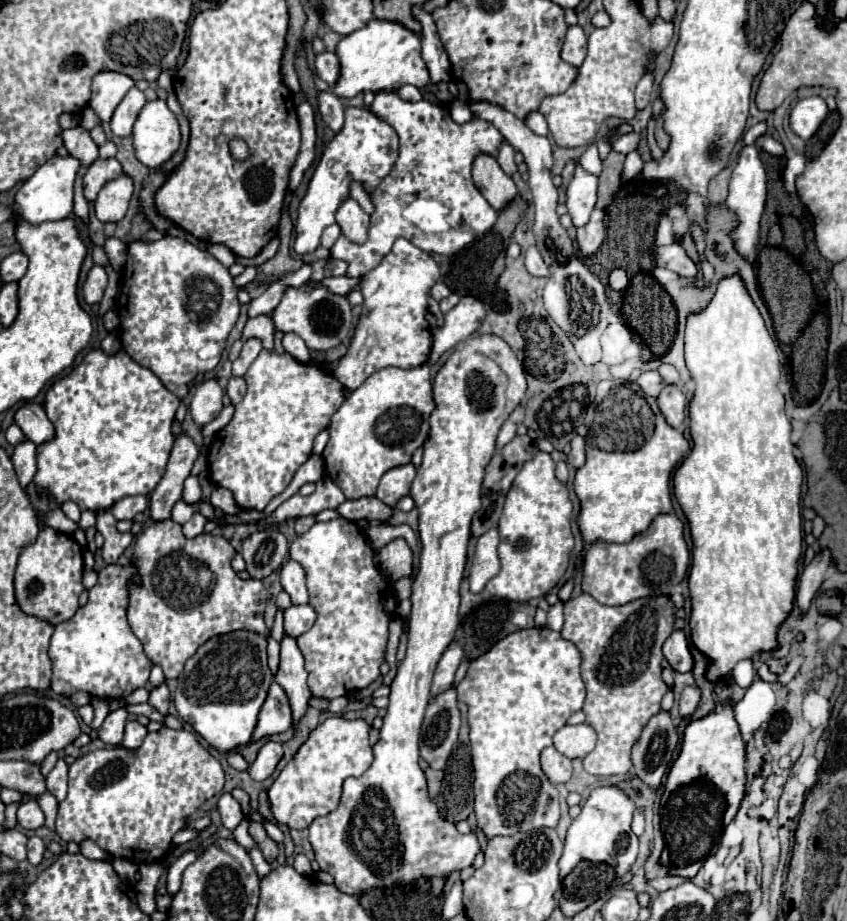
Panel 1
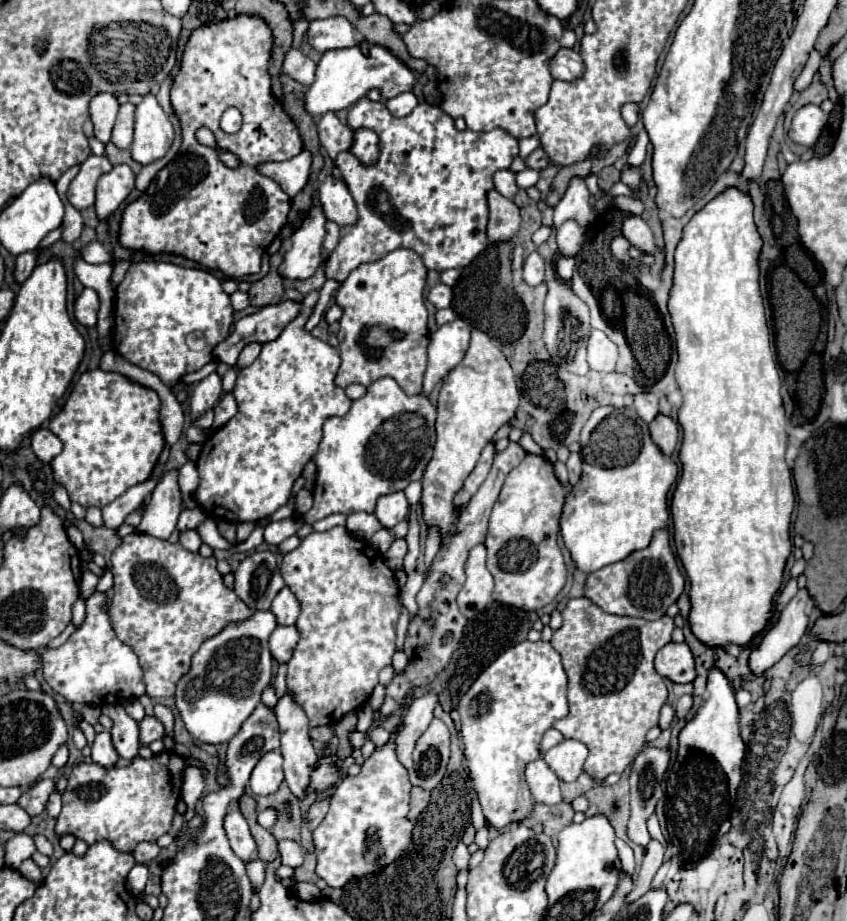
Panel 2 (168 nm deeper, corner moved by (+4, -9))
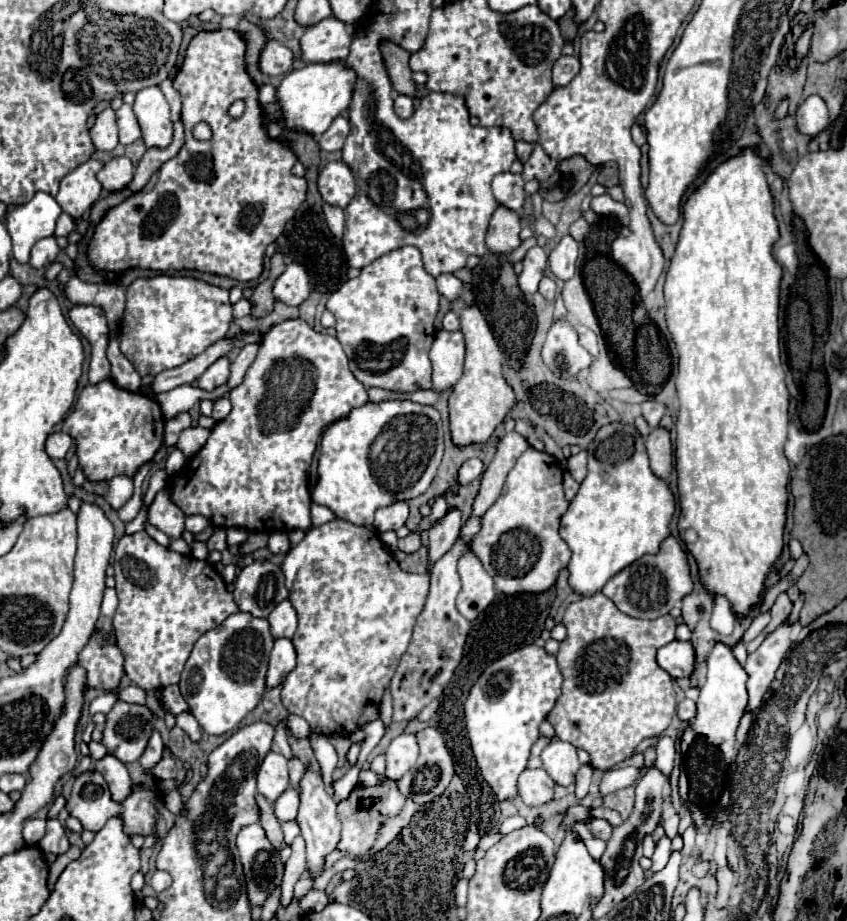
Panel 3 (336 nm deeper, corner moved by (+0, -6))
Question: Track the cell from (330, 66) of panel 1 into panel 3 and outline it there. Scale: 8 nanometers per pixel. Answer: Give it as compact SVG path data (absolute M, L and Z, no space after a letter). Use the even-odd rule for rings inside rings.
M270 40L266 48L262 50L260 56L260 70L268 76L278 76L278 74L288 74L294 64L294 54L290 48L284 44Z

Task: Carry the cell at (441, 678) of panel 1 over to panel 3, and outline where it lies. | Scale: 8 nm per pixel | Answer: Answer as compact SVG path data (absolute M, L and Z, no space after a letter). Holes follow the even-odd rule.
M404 732L396 736L386 750L386 776L400 780L418 760L416 734Z

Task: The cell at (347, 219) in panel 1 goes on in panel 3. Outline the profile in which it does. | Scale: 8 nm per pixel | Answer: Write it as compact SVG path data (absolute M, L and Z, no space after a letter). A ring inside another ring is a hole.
M344 162L326 164L318 178L318 190L324 198L324 202L328 202L330 206L346 208L356 194L354 176L352 176L350 168Z

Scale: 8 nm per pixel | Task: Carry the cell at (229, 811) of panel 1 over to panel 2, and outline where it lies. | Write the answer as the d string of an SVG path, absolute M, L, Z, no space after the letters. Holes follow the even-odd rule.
M232 811L226 815L226 821L224 821L224 829L226 829L226 835L228 835L228 841L230 841L230 847L232 851L244 861L252 861L252 859L258 859L258 847L256 847L256 841L250 833L250 827L246 823L246 819L242 817L240 811Z

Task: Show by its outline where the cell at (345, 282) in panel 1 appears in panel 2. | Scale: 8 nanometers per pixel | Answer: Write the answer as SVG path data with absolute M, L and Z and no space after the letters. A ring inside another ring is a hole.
M282 301L278 305L268 305L258 309L256 313L242 317L236 325L234 331L218 343L212 351L212 359L236 365L236 359L240 351L248 343L268 343L274 341L282 329L298 315L300 303L296 301Z

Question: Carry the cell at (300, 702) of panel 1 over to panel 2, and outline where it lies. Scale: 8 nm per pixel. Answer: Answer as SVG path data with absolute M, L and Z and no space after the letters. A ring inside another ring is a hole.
M284 695L278 699L276 705L276 717L278 717L278 725L280 725L280 735L282 735L282 757L284 757L284 775L286 775L286 783L292 791L292 795L296 799L306 799L306 787L310 783L310 773L314 771L316 763L318 763L318 755L312 747L312 739L308 735L308 717L304 715L304 711L292 701L292 695Z

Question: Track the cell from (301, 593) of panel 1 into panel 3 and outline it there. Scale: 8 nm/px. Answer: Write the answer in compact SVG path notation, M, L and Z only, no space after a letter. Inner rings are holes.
M282 600L268 616L270 622L270 630L274 638L292 638L296 632L296 622L298 622L298 614L292 606L290 600Z

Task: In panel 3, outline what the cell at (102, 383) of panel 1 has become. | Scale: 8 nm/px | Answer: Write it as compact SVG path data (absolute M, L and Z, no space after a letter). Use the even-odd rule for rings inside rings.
M114 380L86 384L62 430L76 442L76 456L90 482L110 482L114 476L132 478L138 468L154 458L164 438L164 416L156 400L116 386Z

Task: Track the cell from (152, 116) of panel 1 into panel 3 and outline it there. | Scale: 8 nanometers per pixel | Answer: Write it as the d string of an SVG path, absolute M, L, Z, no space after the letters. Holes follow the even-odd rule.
M158 86L144 88L136 94L134 114L140 122L146 148L166 148L172 142L170 108Z

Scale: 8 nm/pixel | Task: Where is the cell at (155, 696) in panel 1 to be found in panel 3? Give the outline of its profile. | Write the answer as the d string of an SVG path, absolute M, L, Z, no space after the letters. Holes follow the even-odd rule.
M154 730L152 736L150 736L150 740L148 740L148 746L146 746L144 754L140 756L140 764L142 764L146 770L150 770L150 768L162 758L162 754L164 754L164 742L162 742L160 732Z

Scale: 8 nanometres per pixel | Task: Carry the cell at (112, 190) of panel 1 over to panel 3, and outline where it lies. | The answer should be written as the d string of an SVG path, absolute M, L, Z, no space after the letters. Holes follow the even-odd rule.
M126 156L110 160L98 172L98 180L100 180L102 188L108 192L122 192L130 184L132 178L134 178L134 166Z

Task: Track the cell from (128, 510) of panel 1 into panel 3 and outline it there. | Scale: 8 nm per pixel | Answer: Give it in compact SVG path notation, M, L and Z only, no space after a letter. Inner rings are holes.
M116 476L108 484L106 502L112 506L112 510L120 510L134 494L134 482L128 476Z

